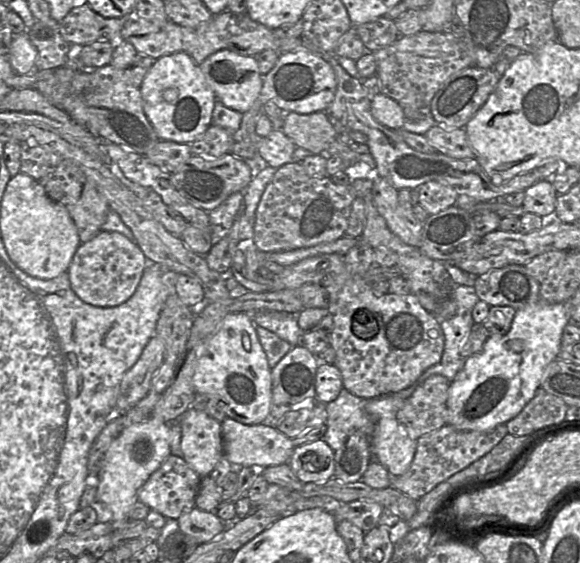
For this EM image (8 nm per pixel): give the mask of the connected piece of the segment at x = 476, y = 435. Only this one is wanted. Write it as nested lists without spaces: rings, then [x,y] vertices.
[[[499,424],[488,431],[465,431],[452,425],[444,425],[417,440],[416,452],[410,467],[404,474],[392,476],[389,487],[401,491],[414,500],[419,500],[435,486],[491,451],[507,434],[505,424]]]

